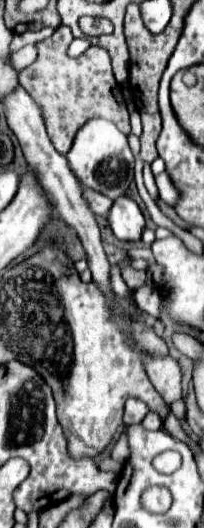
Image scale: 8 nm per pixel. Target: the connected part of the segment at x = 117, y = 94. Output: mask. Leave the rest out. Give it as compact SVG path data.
M60 25L50 37L36 43L38 49L36 63L20 71L20 85L42 109L42 119L46 123L48 137L54 143L56 151L62 155L70 151L78 129L88 119L94 117L114 121L124 135L130 135L128 109L122 97L122 87L114 79L108 53L102 47L90 47L80 57L72 59L66 55L70 39L72 39L70 29L66 25Z

